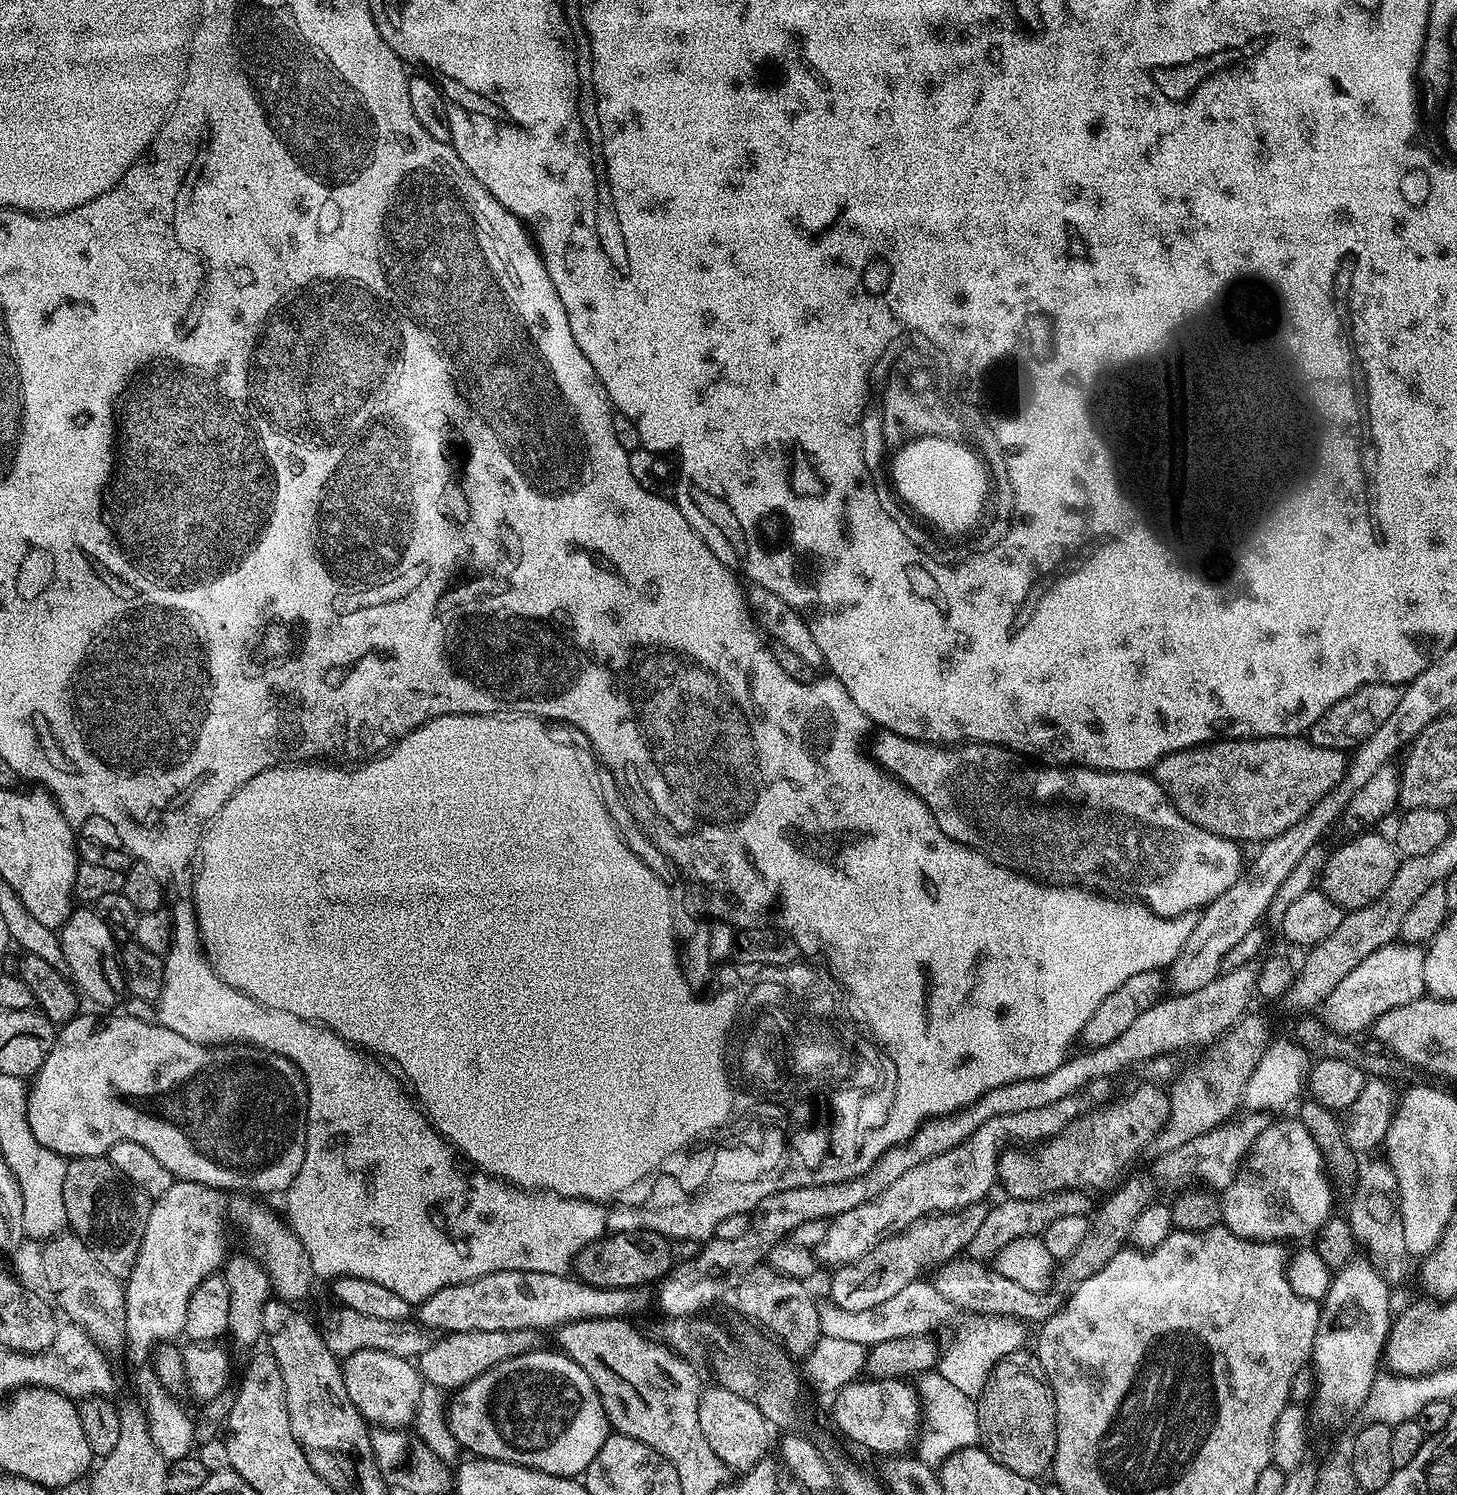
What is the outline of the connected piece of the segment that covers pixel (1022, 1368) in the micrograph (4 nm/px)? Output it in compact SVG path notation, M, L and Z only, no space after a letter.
M1028 1350L999 1360L984 1381L976 1409L984 1451L1014 1474L1040 1478L1056 1459L1056 1403L1040 1360Z

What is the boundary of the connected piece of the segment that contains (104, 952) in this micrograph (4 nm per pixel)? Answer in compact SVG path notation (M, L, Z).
M88 906L77 907L58 930L62 954L66 958L67 975L79 989L96 1004L116 1004L126 992L126 976L120 973L120 960L116 957L116 940L112 925L102 919L99 912Z

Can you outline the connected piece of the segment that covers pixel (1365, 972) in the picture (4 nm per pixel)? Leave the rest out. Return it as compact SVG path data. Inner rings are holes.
M1393 942L1366 956L1354 970L1337 982L1330 994L1323 1000L1323 1017L1334 1024L1372 1024L1382 1014L1394 1008L1408 1005L1425 995L1425 958L1423 947Z

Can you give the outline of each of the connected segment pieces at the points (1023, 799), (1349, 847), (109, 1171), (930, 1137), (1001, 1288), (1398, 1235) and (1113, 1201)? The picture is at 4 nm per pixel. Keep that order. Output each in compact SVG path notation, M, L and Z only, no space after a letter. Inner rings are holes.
M887 730L877 731L877 736L872 740L870 755L877 765L889 777L895 778L908 791L914 793L918 799L934 814L934 822L951 840L956 840L959 844L964 844L968 848L973 848L975 852L980 852L988 856L998 866L1008 868L1011 872L1016 872L1019 876L1027 876L1028 879L1037 881L1049 886L1075 886L1081 890L1091 890L1104 898L1123 898L1128 902L1139 902L1155 916L1187 917L1188 912L1195 908L1207 909L1209 904L1214 902L1234 882L1238 882L1242 875L1244 860L1240 857L1241 845L1235 840L1227 840L1218 834L1210 834L1194 822L1182 818L1180 811L1172 805L1172 800L1162 790L1162 786L1151 776L1143 772L1097 772L1095 768L1081 768L1079 766L1033 766L1028 762L1021 762L1007 748L1002 748L994 744L974 744L965 743L963 746L937 746L927 742L917 742L908 740L905 736L899 736Z
M1368 830L1363 834L1356 834L1351 837L1349 844L1344 844L1328 860L1324 868L1324 884L1322 890L1334 901L1339 908L1353 910L1375 903L1377 899L1391 886L1391 880L1395 876L1398 865L1397 848L1393 841L1387 836L1379 836L1376 830Z
M107 1155L90 1157L81 1156L67 1161L66 1182L62 1182L62 1202L66 1202L67 1227L84 1239L84 1244L94 1254L94 1258L111 1276L127 1281L142 1246L146 1234L146 1222L150 1218L153 1197L146 1195L141 1188L130 1183L108 1160Z
M1084 1050L1073 1058L1065 1059L1064 1063L1042 1078L1019 1080L1006 1086L998 1086L982 1094L973 1104L965 1105L960 1111L922 1124L908 1143L918 1150L918 1162L921 1164L936 1156L936 1144L938 1144L938 1154L946 1154L946 1150L954 1150L954 1146L966 1142L966 1138L970 1138L970 1134L974 1134L978 1126L990 1122L990 1118L1022 1114L1022 1110L1037 1112L1042 1110L1042 1106L1050 1106L1061 1098L1077 1095L1081 1091L1079 1088L1087 1089L1093 1083L1090 1078L1086 1078L1086 1074L1088 1074L1088 1066L1086 1066L1086 1050Z
M957 1258L951 1264L940 1265L935 1276L935 1295L949 1300L954 1307L961 1308L964 1314L1013 1316L1015 1320L1021 1322L1033 1320L1033 1325L1039 1326L1062 1308L1066 1299L1065 1293L1056 1292L1057 1290L1044 1293L1025 1290L1022 1286L1018 1286L1018 1282L1010 1282L1010 1278L1006 1278L1000 1271L988 1266L982 1267L979 1261L967 1258ZM980 1268L984 1269L980 1272Z
M1387 1159L1368 1160L1356 1170L1356 1182L1351 1185L1352 1197L1348 1200L1346 1219L1354 1230L1361 1249L1366 1248L1367 1257L1375 1264L1381 1276L1389 1282L1400 1280L1408 1272L1408 1233L1404 1227L1402 1197L1398 1178Z
M1137 1170L1133 1171L1107 1197L1109 1200L1105 1202L1104 1209L1097 1214L1096 1220L1094 1216L1088 1229L1088 1237L1084 1239L1081 1248L1070 1259L1059 1265L1059 1283L1061 1280L1062 1283L1068 1284L1067 1286L1075 1286L1086 1282L1086 1278L1098 1274L1098 1270L1102 1270L1102 1266L1106 1266L1106 1262L1110 1262L1114 1258L1114 1254L1120 1252L1122 1245L1131 1237L1134 1222L1138 1222L1142 1210L1146 1210L1154 1203L1157 1199L1156 1195L1158 1195L1158 1188L1153 1186L1151 1181L1147 1181L1147 1176L1139 1174Z

